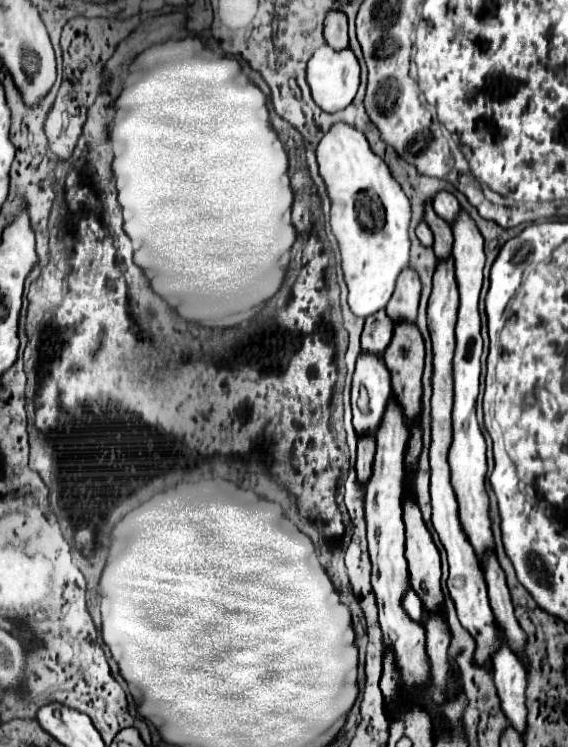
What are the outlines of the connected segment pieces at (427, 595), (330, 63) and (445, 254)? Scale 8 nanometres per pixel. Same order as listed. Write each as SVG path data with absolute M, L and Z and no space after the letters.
M406 489L402 495L402 509L404 509L404 525L406 525L406 561L408 561L408 573L410 573L410 585L412 589L422 597L424 609L432 611L442 607L442 591L440 591L440 555L432 541L432 533L426 529L426 523L422 519L422 511L416 503L416 495Z
M322 45L314 51L312 59L308 61L308 69L306 69L306 81L310 85L310 91L312 91L312 97L316 101L316 105L320 109L324 109L326 113L336 113L336 111L342 111L346 109L356 91L358 91L358 85L360 85L360 65L358 65L358 59L356 55L352 53L350 47L346 49L330 49L330 45Z
M426 205L426 215L424 215L426 223L430 225L430 229L434 231L434 253L440 261L446 261L450 255L452 255L452 243L454 243L454 237L452 237L452 229L450 225L446 225L446 221L442 221L434 209L430 205Z

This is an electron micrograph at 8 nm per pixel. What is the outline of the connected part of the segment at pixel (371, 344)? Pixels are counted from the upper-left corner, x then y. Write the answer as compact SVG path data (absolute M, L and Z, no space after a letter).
M378 311L372 317L368 317L362 331L362 353L382 357L386 347L390 345L392 331L394 331L394 325L384 311Z

